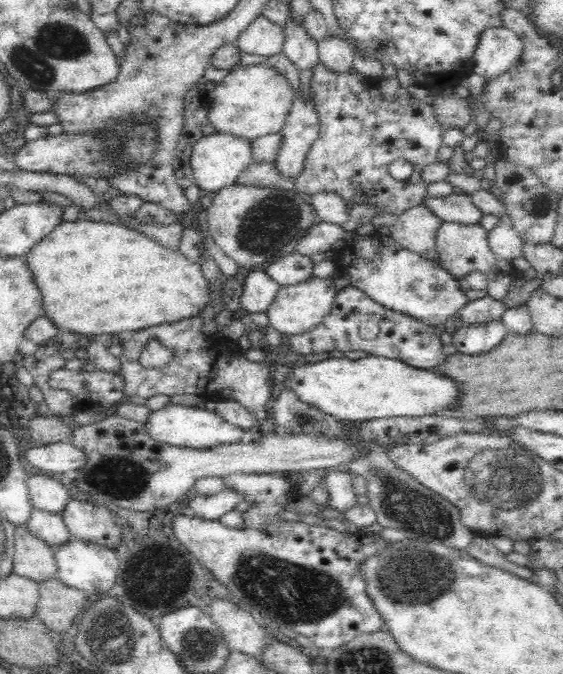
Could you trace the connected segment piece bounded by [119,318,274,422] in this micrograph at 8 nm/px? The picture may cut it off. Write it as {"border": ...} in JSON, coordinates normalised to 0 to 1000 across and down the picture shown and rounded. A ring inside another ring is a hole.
{"border":[[[341,472],[309,481],[281,481],[226,497],[234,501],[227,507],[218,507],[220,522],[211,531],[220,553],[220,583],[227,591],[250,588],[258,592],[279,583],[297,585],[300,589],[318,588],[321,583],[350,585],[378,598],[389,591],[391,579],[409,576],[414,585],[409,591],[421,593],[456,625],[465,626],[467,620],[480,617],[472,599],[480,596],[487,573],[476,555],[478,545],[469,536],[439,534],[421,509],[405,509],[396,499],[389,503],[364,499],[355,493],[359,482],[359,472]],[[266,504],[284,506],[295,516],[313,521],[313,534],[306,534],[291,546],[254,546],[247,540],[247,527]]]}

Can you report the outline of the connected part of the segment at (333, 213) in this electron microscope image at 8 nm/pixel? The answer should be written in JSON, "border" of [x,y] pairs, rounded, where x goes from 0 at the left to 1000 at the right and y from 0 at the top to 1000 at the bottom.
{"border":[[[563,285],[551,291],[554,312],[567,328],[597,332],[609,338],[620,322],[622,303],[593,285]]]}

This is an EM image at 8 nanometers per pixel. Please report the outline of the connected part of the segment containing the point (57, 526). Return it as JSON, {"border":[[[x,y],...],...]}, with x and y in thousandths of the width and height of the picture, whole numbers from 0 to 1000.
{"border":[[[59,754],[46,782],[53,792],[76,801],[94,816],[126,801],[126,792],[108,763]]]}

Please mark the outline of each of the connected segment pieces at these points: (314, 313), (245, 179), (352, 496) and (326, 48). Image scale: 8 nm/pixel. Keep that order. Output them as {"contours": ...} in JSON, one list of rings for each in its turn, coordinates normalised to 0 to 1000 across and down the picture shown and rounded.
{"contours":[[[[551,411],[529,421],[499,424],[485,451],[472,460],[476,485],[487,487],[499,499],[522,499],[558,488],[584,466],[599,430],[591,412]]],[[[485,239],[444,242],[430,255],[423,257],[416,274],[458,274],[458,277],[487,277],[496,280],[522,280],[524,270],[519,266],[501,263]]],[[[593,694],[581,703],[570,714],[584,730],[581,749],[609,764],[618,755],[638,748],[632,742],[634,733],[627,726],[627,703],[607,697],[602,700]]],[[[577,53],[565,65],[567,92],[593,108],[625,102],[627,77],[615,58]]]]}

